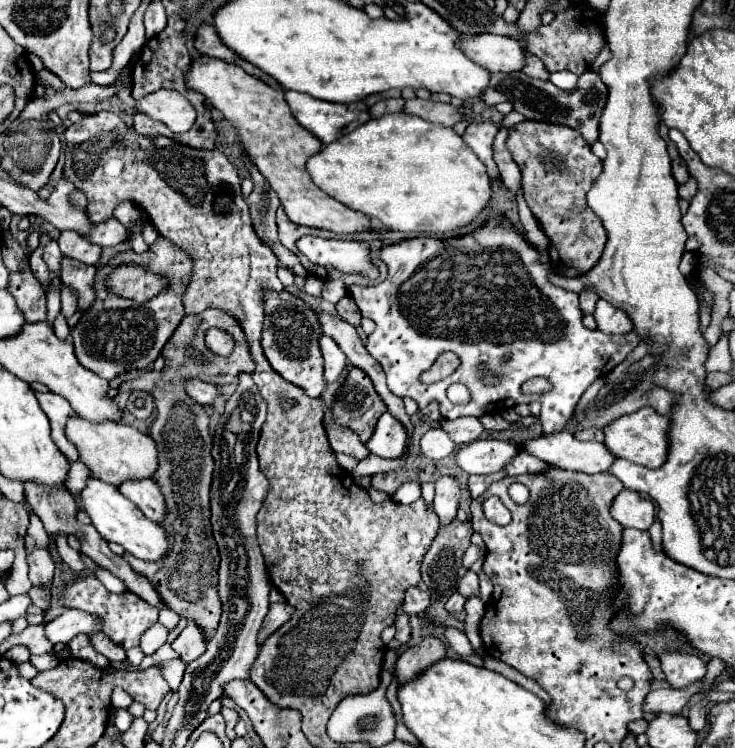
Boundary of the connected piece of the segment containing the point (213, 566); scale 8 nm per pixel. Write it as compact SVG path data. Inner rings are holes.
M205 310L203 314L185 316L169 342L163 348L165 366L161 372L143 372L135 380L123 382L117 392L125 390L125 384L141 390L149 390L157 402L155 420L149 426L149 436L157 444L159 452L159 468L153 474L153 480L161 488L161 494L165 496L165 522L159 522L159 526L167 532L169 538L169 554L161 558L163 562L141 562L129 554L123 554L123 558L129 562L129 566L147 578L157 594L161 596L163 604L177 612L185 620L197 622L201 630L205 630L205 640L209 642L213 630L217 630L217 618L221 618L221 602L217 594L217 572L219 572L219 550L213 540L211 532L211 510L209 510L209 494L211 494L211 478L213 478L213 458L211 448L213 440L209 434L209 418L183 418L187 422L175 422L175 408L185 412L185 416L191 416L191 406L185 406L185 380L199 378L203 382L213 382L215 378L229 378L229 382L237 382L237 376L241 372L253 372L255 364L247 350L245 334L239 326L239 322L221 312L221 310ZM211 326L219 326L227 330L235 338L235 350L229 358L221 358L208 350L205 346L205 330ZM193 342L193 350L201 350L209 362L193 362L185 354L185 346Z

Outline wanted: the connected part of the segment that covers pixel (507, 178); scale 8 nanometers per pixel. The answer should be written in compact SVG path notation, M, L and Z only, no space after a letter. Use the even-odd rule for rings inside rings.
M499 128L499 134L495 136L493 152L495 152L495 162L497 162L497 166L499 166L503 184L513 192L513 196L517 196L517 192L521 190L521 170L519 170L519 166L515 164L515 160L511 158L507 146L505 146L507 134L509 134L509 130L501 130L501 128Z

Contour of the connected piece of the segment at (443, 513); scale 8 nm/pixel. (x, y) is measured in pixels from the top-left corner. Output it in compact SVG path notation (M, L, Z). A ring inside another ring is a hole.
M443 476L437 480L435 490L437 494L433 500L433 510L437 512L441 524L449 524L457 514L457 506L461 498L461 484L455 476Z

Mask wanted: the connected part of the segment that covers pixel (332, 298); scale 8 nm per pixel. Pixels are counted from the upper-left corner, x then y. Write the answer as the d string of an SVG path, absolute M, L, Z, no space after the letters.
M329 279L324 282L321 297L330 303L336 304L346 294L347 288L342 279Z

